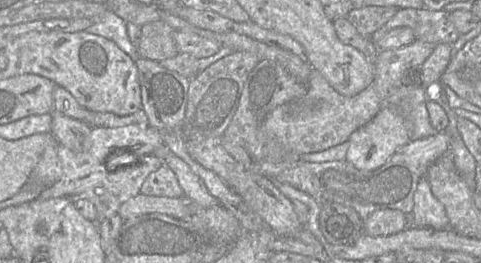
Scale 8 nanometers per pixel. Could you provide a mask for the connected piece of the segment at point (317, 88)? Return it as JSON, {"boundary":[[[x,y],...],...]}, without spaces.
{"boundary":[[[415,40],[399,49],[379,50],[373,63],[374,80],[366,89],[352,97],[338,93],[319,71],[313,69],[306,94],[272,110],[264,120],[265,130],[295,156],[321,152],[347,142],[354,131],[370,122],[386,104],[389,96],[400,86],[404,72],[411,67],[421,66],[434,47],[430,43]]]}

